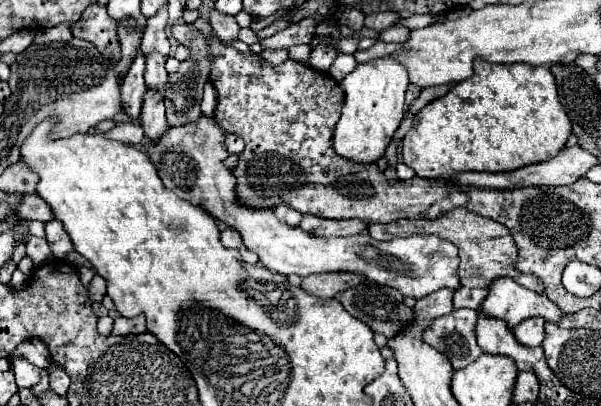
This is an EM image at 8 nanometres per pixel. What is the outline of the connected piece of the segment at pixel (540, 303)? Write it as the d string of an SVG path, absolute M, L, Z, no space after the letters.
M500 277L488 287L488 297L482 301L480 311L488 317L502 319L510 329L530 317L542 317L552 323L564 317L564 311L546 295L530 291L508 277Z

